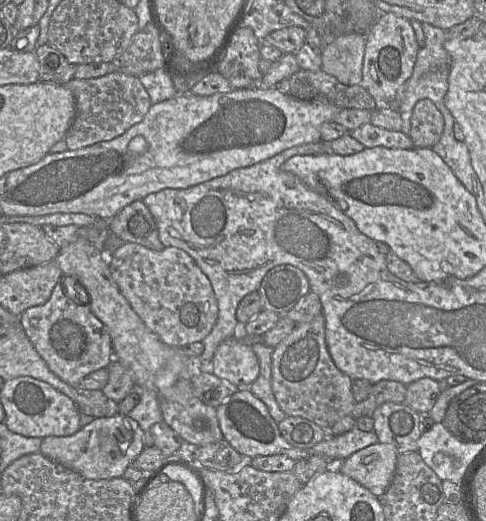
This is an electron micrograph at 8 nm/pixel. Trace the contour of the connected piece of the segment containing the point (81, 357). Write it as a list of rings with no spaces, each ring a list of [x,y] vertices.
[[[63,275],[45,304],[31,307],[19,317],[26,335],[49,369],[72,387],[79,388],[84,377],[106,368],[114,359],[111,337],[92,313],[85,287],[73,276]]]

